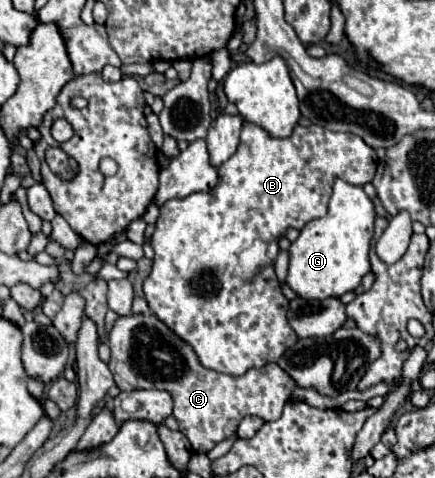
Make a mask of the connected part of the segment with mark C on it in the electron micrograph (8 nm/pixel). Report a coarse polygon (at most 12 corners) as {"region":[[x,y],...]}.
{"region":[[155,313],[119,317],[121,391],[169,391],[193,451],[245,415],[281,417],[297,389],[277,363],[205,369]]}

